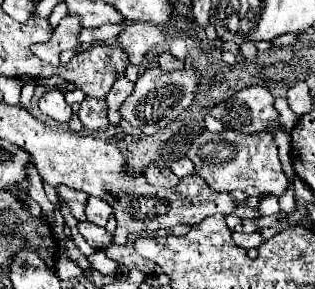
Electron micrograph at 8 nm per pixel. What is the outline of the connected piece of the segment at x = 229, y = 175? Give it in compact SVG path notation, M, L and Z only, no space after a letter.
M235 130L201 132L191 142L187 158L195 164L195 172L215 192L243 190L249 196L281 196L289 186L289 180L281 172L277 144L269 132L257 134L243 134Z

